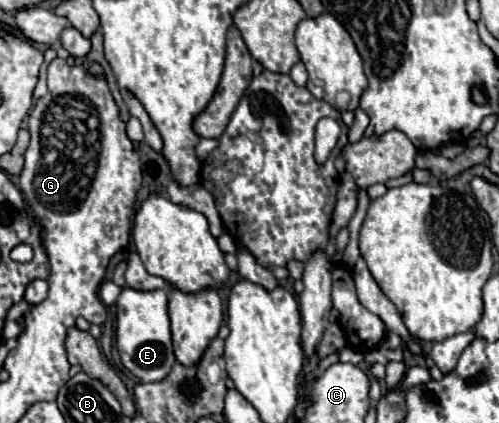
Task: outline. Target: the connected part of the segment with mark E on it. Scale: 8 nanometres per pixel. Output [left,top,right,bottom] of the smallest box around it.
[116,287,176,381]

